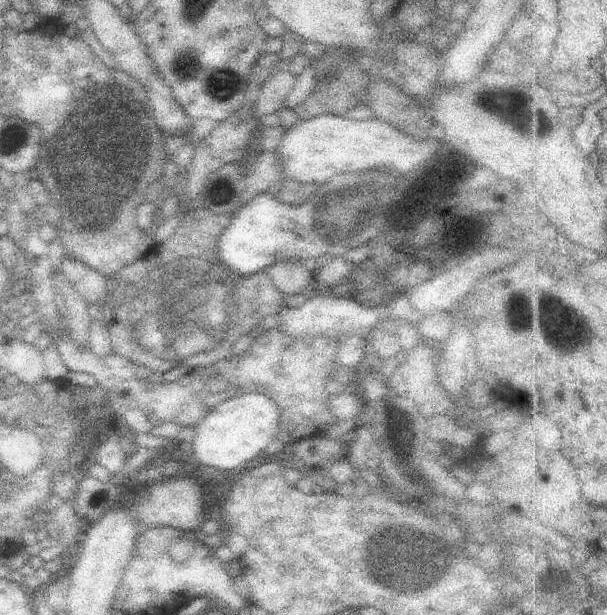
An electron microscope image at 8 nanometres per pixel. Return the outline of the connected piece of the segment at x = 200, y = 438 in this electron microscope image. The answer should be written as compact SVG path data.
M262 393L238 395L218 405L198 425L195 425L193 440L183 443L183 448L189 457L194 457L200 463L200 467L219 473L235 473L249 467L251 461L260 455L256 451L264 451L270 445L270 441L276 437L278 421L280 413L266 395Z

